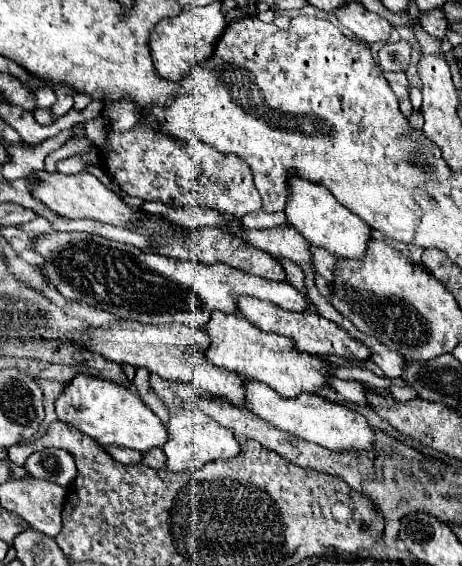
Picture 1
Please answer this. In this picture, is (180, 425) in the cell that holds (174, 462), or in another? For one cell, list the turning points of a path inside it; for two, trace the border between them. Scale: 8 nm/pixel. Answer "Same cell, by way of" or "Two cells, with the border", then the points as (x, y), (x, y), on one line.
Same cell, by way of (177, 431)

